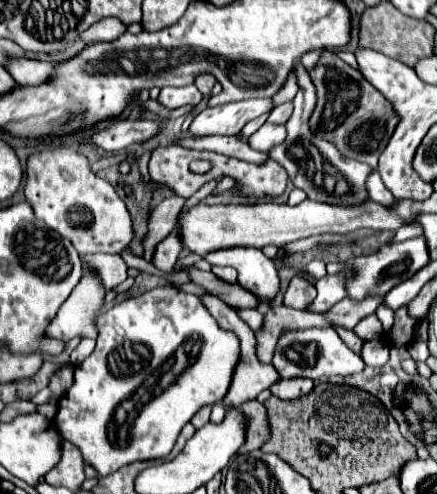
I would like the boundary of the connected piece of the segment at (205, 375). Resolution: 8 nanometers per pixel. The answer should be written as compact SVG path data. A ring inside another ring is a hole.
M175 285L155 287L137 297L115 303L97 317L97 329L97 347L75 367L75 383L59 401L55 425L59 425L57 429L61 431L61 437L77 445L85 463L93 465L103 477L133 461L161 459L169 455L183 425L187 425L201 407L223 401L237 359L241 359L241 349L237 335L217 327L217 321L209 315L209 309L201 303L199 295L183 293ZM193 343L199 343L195 357L191 355ZM175 355L183 357L181 363L171 363L179 361Z

